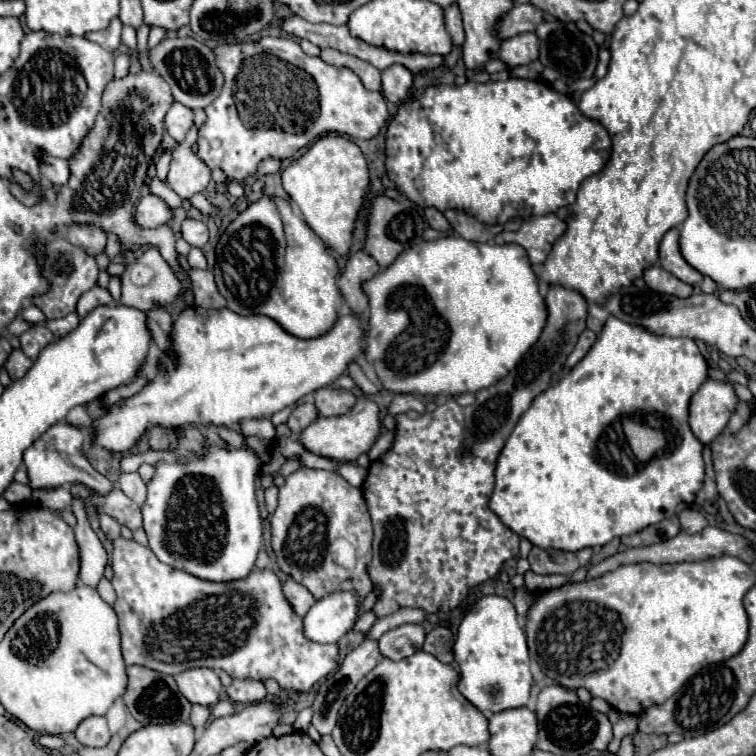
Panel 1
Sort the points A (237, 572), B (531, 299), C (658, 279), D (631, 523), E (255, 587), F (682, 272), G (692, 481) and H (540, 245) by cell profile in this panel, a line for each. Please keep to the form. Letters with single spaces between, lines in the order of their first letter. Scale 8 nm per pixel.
A
B
C
D G
E
F
H

